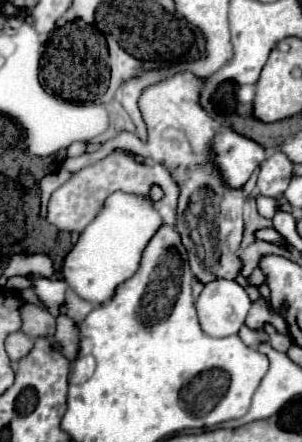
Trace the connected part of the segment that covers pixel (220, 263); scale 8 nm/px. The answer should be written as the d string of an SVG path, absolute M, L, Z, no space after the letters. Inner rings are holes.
M191 71L175 73L155 85L143 89L139 97L139 109L147 125L149 139L143 143L133 133L119 133L115 139L103 143L95 153L83 153L81 157L67 157L63 167L71 173L107 157L115 149L123 149L145 159L163 163L181 187L177 205L177 231L189 255L193 275L209 283L213 279L225 277L235 279L241 271L241 261L237 259L237 249L243 237L243 205L255 187L255 175L249 179L245 189L233 191L221 183L221 177L213 165L213 155L209 141L217 133L215 121L205 113L199 103L201 81Z

